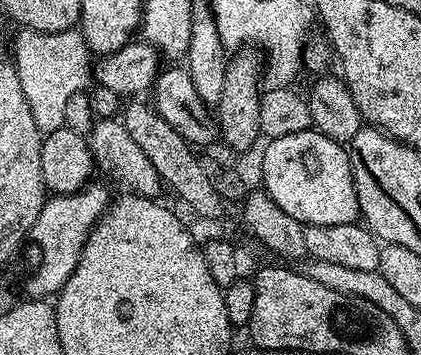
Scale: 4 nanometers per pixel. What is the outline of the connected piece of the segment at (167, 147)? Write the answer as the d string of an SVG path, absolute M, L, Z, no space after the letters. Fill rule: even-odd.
M131 100L122 107L121 121L123 126L137 140L141 152L149 156L149 164L157 168L160 179L199 216L215 218L221 212L221 198L215 188L214 179L206 176L198 164L198 153L192 143L187 142L173 127L165 124L165 120L155 110L154 105L147 100ZM144 101L144 102L143 102ZM193 150L193 151L191 151Z

